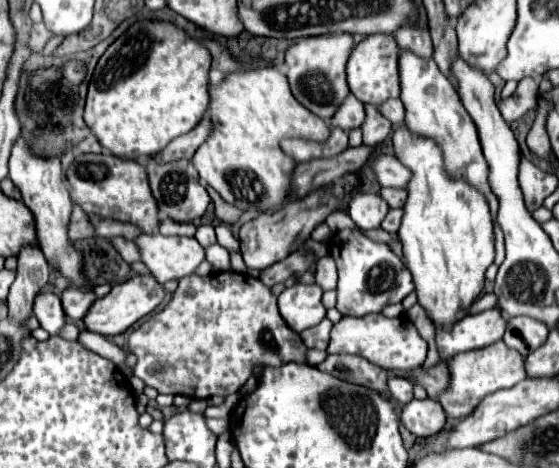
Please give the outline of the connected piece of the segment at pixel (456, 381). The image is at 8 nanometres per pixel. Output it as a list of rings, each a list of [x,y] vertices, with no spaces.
[[[502,340],[496,344],[490,344],[486,348],[478,348],[474,352],[460,352],[456,354],[450,362],[450,384],[444,392],[438,394],[438,402],[442,404],[446,416],[450,420],[460,420],[468,416],[476,404],[486,396],[502,388],[512,388],[514,384],[522,382],[526,372],[524,372],[524,356],[520,352],[514,352],[508,348]]]

